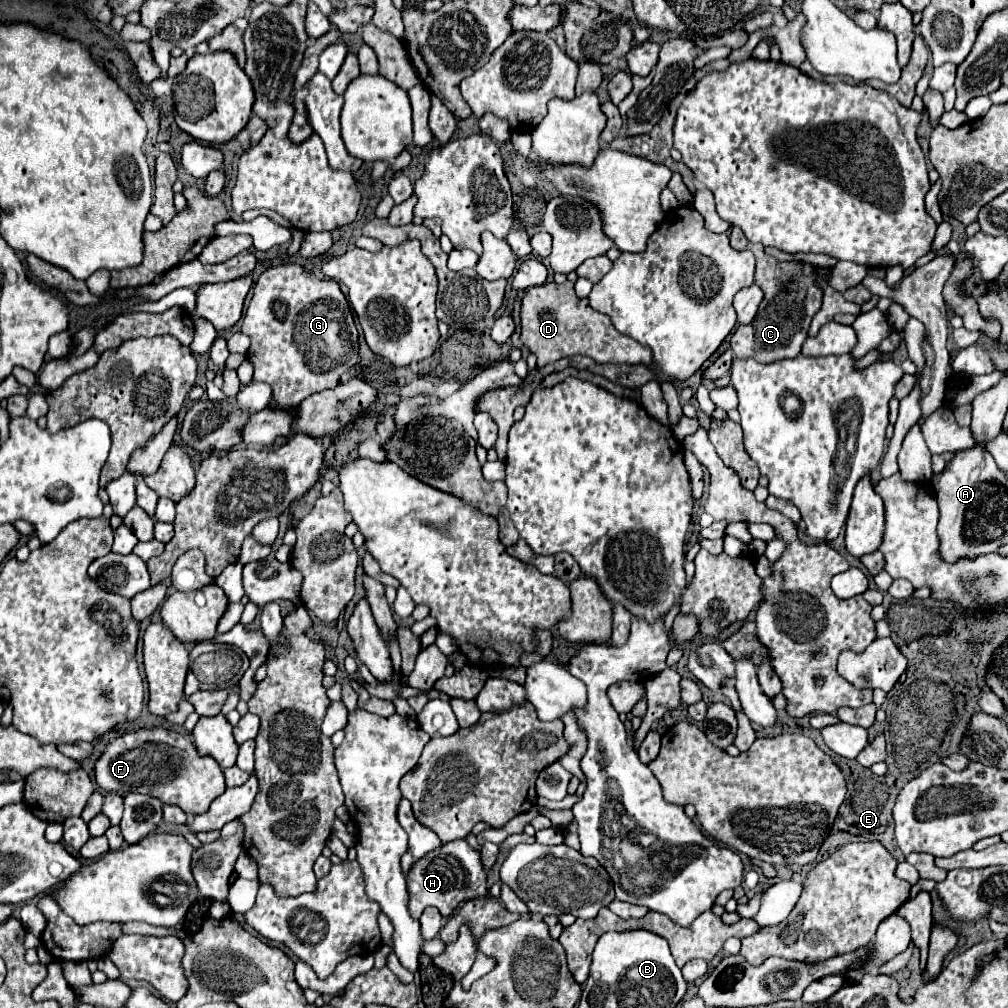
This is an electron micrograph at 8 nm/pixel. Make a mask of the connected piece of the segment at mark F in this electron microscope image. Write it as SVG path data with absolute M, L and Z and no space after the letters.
M141 728L141 730L123 734L121 738L113 740L95 764L95 780L97 780L99 788L103 788L107 792L117 792L121 796L125 796L129 790L149 794L149 796L159 798L163 804L179 806L183 812L187 812L191 816L207 812L213 798L223 794L225 788L227 788L223 770L213 760L213 756L201 756L197 746L187 736L183 736L179 732L173 732L173 730L165 730L165 728Z

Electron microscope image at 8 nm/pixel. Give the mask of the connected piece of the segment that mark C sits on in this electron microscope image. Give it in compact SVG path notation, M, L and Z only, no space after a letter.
M731 228L731 246L735 250L749 248L757 258L757 272L755 272L755 284L761 286L765 292L763 308L759 308L759 314L755 320L747 326L737 326L737 330L731 336L731 348L737 358L747 356L783 356L783 358L795 358L801 354L801 346L809 334L811 318L821 308L821 290L815 286L813 266L811 264L797 264L797 262L777 262L775 258L767 256L763 252L761 244L749 242L741 228Z

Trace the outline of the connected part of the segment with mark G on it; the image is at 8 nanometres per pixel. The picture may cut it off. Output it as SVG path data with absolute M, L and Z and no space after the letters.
M299 264L267 268L259 276L247 314L243 318L241 332L251 338L247 360L251 358L255 368L253 382L269 384L273 388L273 398L285 410L295 408L315 392L333 388L333 384L337 384L341 376L357 364L357 326L345 294L335 280L319 280L313 274L307 274Z

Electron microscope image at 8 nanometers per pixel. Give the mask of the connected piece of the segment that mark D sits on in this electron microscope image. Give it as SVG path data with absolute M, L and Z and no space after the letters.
M573 282L533 286L525 292L521 304L521 342L537 358L537 368L567 356L585 355L597 364L645 364L653 360L647 346L617 332L611 318L591 308L589 298L577 298Z

